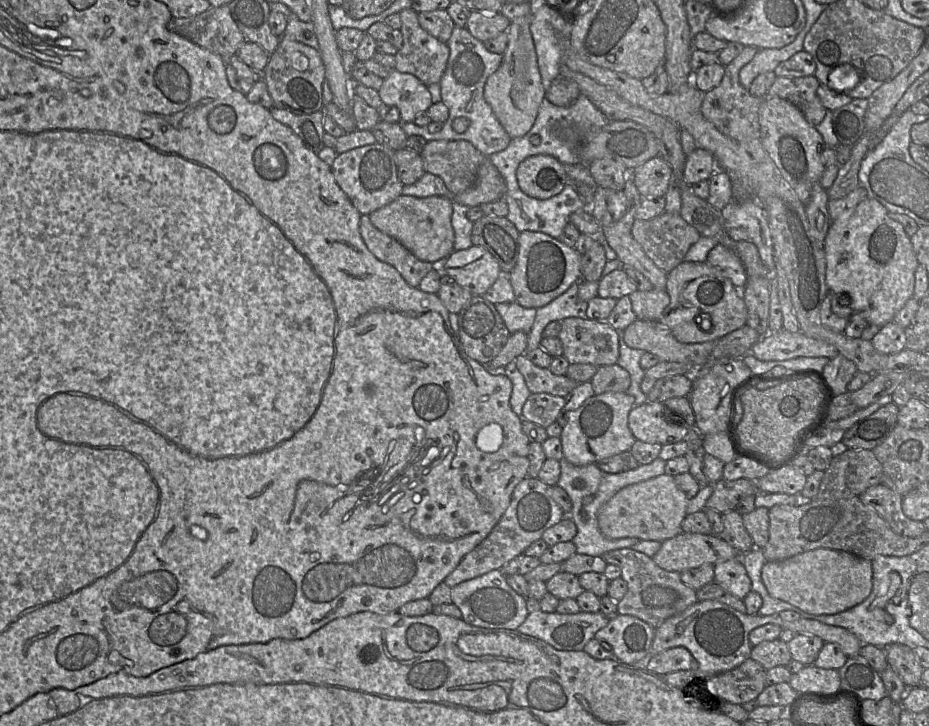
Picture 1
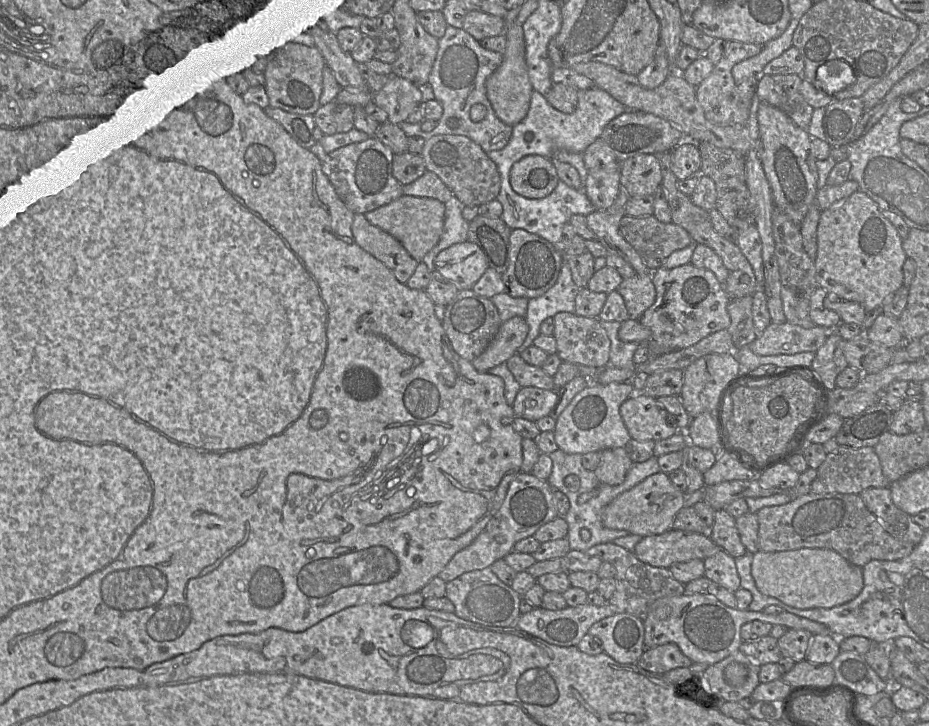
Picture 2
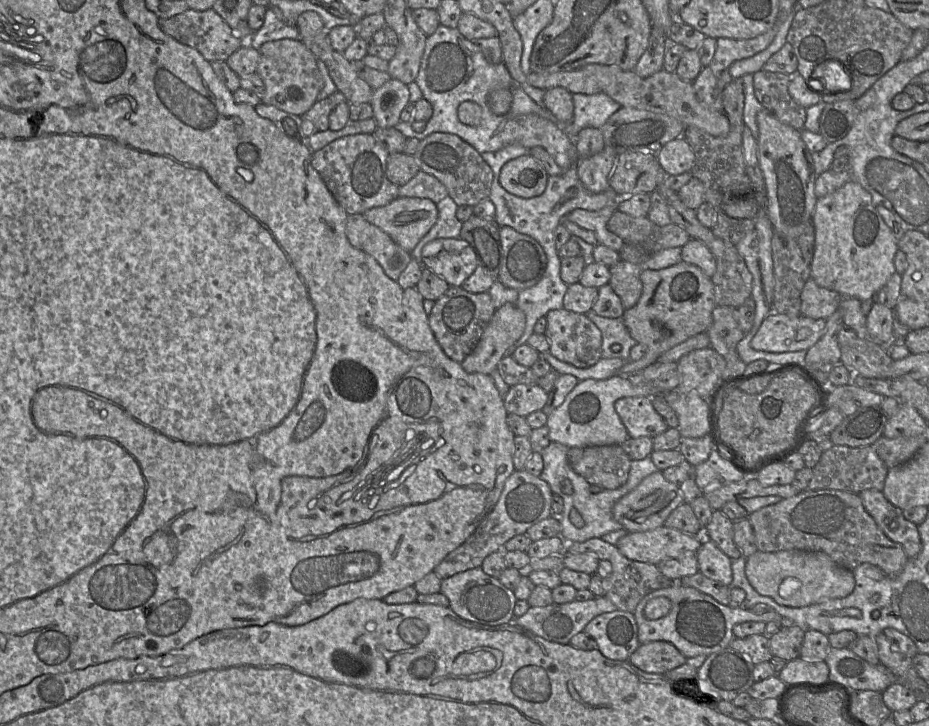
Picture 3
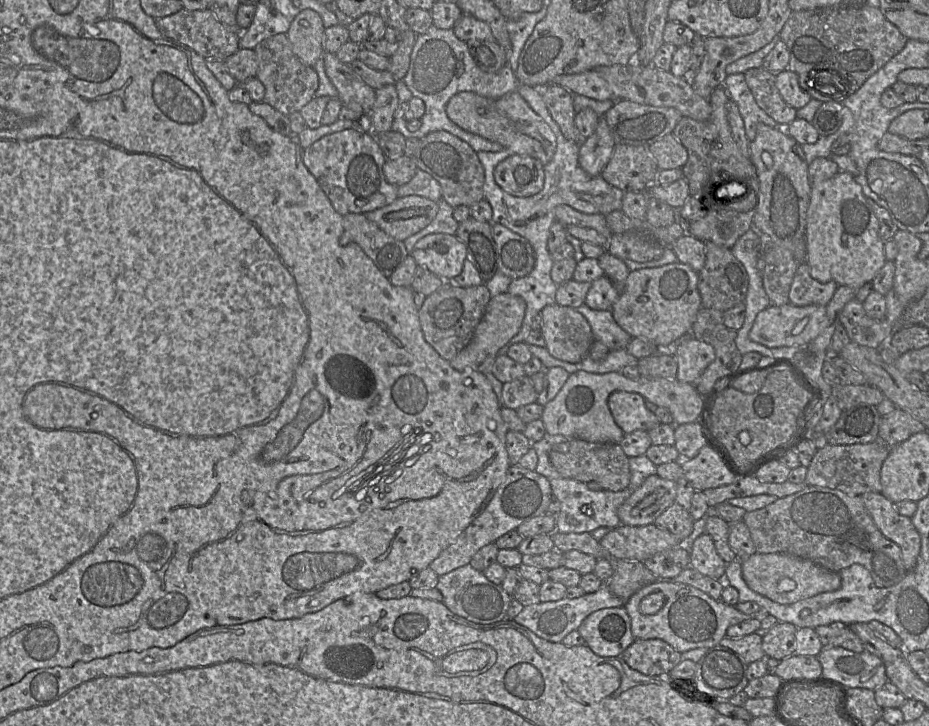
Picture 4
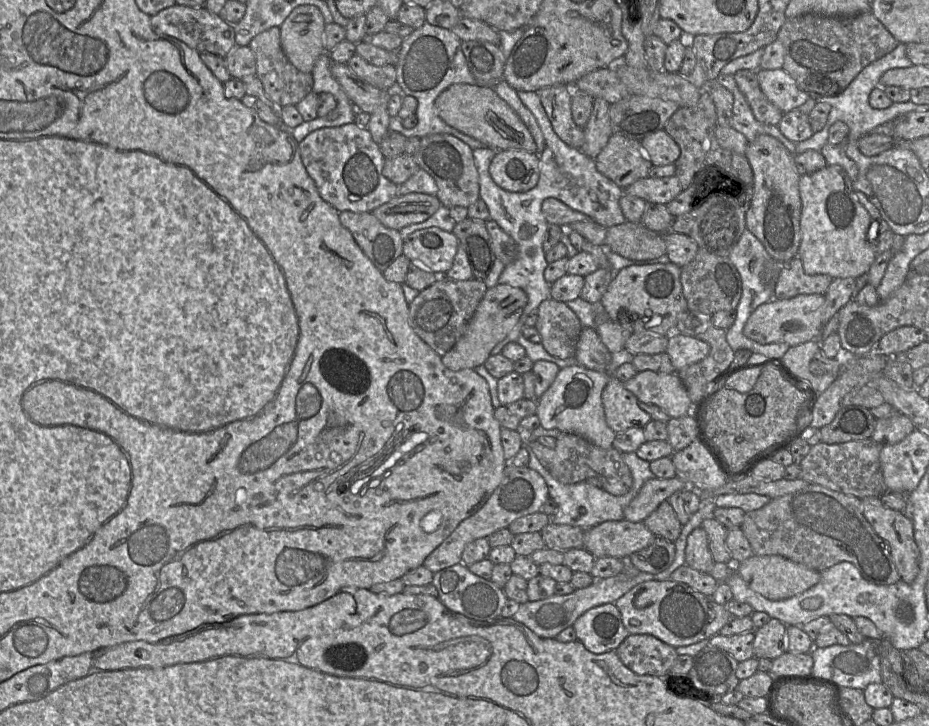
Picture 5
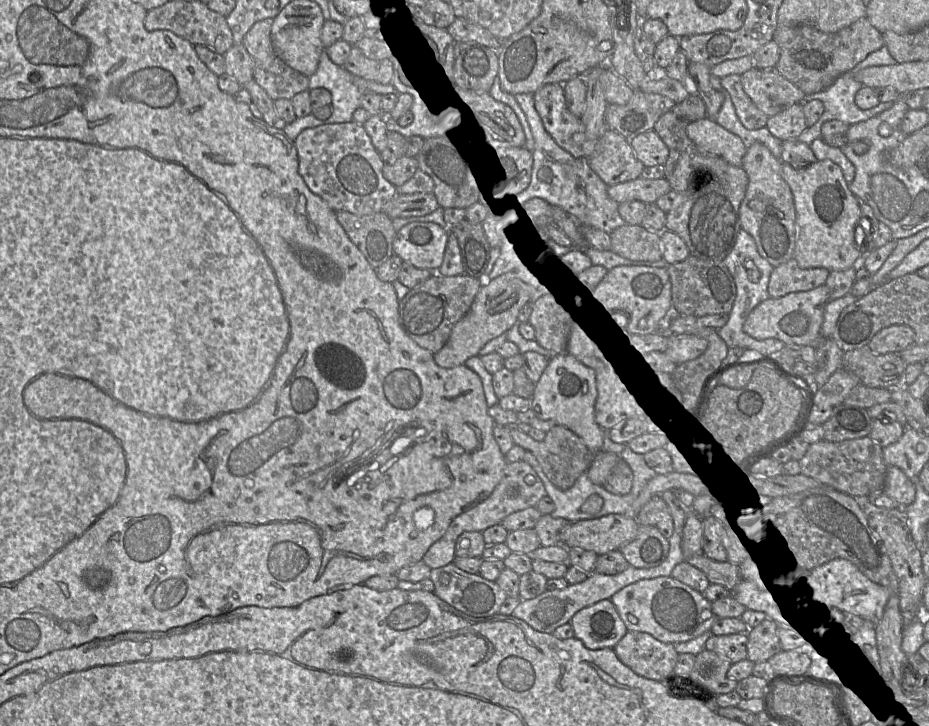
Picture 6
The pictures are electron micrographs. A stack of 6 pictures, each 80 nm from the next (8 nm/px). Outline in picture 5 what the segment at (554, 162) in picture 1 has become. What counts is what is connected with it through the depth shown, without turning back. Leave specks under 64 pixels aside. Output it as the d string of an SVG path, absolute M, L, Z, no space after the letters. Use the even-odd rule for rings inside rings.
M519 149L499 150L489 173L493 181L509 192L527 192L539 181L539 156Z

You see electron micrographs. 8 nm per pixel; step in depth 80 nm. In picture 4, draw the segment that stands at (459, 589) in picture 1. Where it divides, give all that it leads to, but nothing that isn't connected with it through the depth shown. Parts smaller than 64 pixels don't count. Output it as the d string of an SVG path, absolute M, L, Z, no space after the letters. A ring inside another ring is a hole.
M470 564L459 567L438 578L436 588L443 596L443 603L454 614L480 624L499 622L507 618L512 596L500 585L489 581L482 572Z

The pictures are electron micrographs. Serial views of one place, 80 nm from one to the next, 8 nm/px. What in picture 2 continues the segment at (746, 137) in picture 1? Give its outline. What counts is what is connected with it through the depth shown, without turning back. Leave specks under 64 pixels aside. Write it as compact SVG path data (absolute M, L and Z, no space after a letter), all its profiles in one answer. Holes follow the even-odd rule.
M739 41L725 42L722 58L714 65L710 75L695 88L697 100L706 118L712 123L719 126L747 126L751 104L744 103L739 96L737 83L732 75L732 68L737 63L758 55L764 45Z

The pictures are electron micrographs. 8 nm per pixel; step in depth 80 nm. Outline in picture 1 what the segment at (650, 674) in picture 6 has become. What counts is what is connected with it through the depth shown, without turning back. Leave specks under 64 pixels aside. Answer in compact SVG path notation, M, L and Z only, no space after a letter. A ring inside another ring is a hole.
M683 647L667 649L644 662L644 668L657 675L666 675L680 670L698 672L698 667L696 659Z

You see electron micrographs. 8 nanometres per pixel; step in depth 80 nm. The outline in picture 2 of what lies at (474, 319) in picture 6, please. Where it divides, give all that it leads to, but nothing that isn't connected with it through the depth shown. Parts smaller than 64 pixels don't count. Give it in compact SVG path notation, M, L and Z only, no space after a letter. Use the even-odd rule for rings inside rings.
M513 317L500 326L500 329L487 348L473 361L473 367L479 372L506 363L522 346L528 334L525 318Z

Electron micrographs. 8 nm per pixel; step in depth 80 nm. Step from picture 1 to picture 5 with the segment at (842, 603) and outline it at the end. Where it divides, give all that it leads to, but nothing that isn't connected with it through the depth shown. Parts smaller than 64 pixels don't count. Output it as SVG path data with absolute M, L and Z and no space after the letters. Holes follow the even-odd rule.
M753 555L742 562L734 562L747 586L770 600L783 600L801 594L820 581L820 572L779 555Z

